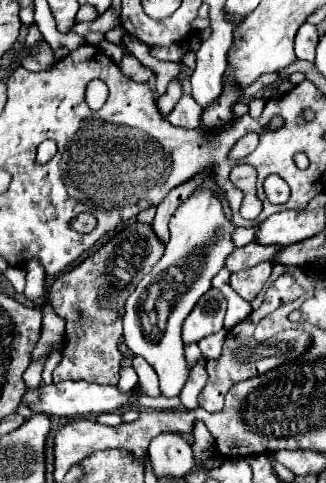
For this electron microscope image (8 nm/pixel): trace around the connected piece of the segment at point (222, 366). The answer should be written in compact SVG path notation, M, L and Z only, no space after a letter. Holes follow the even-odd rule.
M243 320L239 322L235 328L231 328L225 336L225 344L223 344L223 354L219 360L207 362L207 386L203 388L203 392L199 394L199 406L205 408L208 412L219 412L223 406L223 398L227 394L227 390L241 382L241 380L249 380L253 376L265 374L267 370L279 366L281 362L289 362L289 358L297 358L297 354L301 354L301 350L307 350L309 346L309 334L305 334L303 330L285 330L275 334L273 338L269 338L267 342L257 342L253 338L253 330L257 324ZM211 394L215 398L211 398Z

